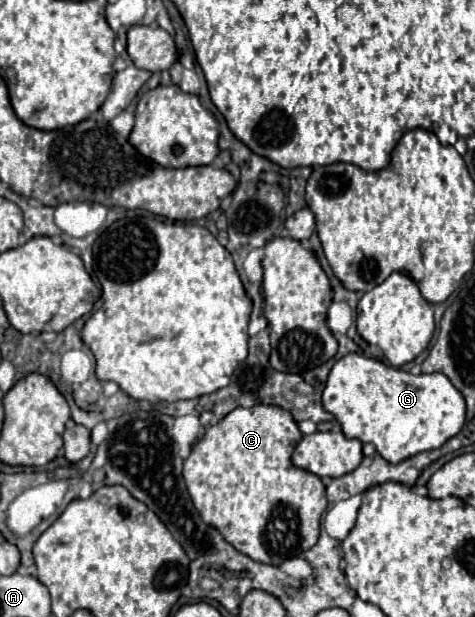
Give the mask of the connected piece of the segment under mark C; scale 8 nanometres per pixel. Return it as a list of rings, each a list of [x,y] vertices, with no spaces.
[[[256,404],[252,408],[238,406],[218,424],[210,426],[184,460],[184,480],[202,520],[218,528],[236,550],[256,562],[280,566],[284,560],[312,548],[318,540],[320,518],[328,502],[322,480],[312,472],[296,468],[290,460],[300,440],[302,432],[288,410],[272,404]]]

